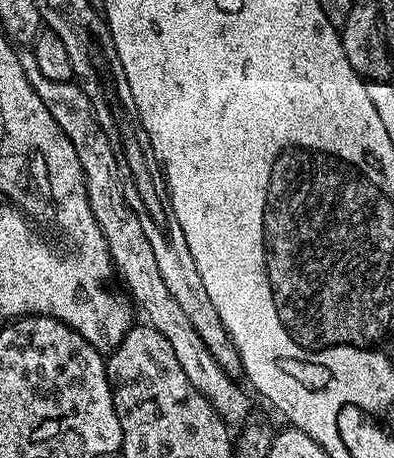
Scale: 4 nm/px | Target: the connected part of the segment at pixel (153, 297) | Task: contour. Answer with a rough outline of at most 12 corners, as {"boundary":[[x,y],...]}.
{"boundary":[[17,57],[82,165],[112,264],[220,417],[252,401],[170,295],[85,92]]}

